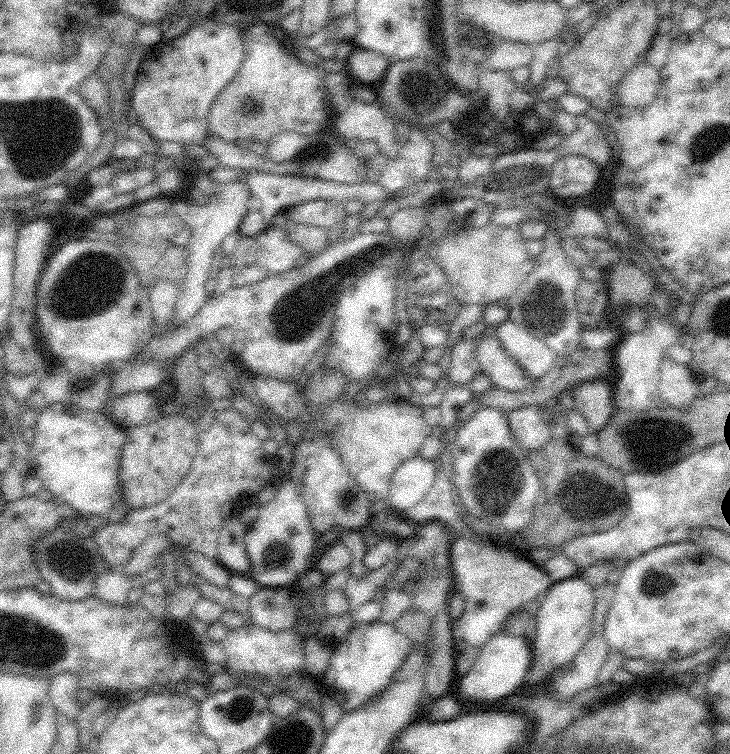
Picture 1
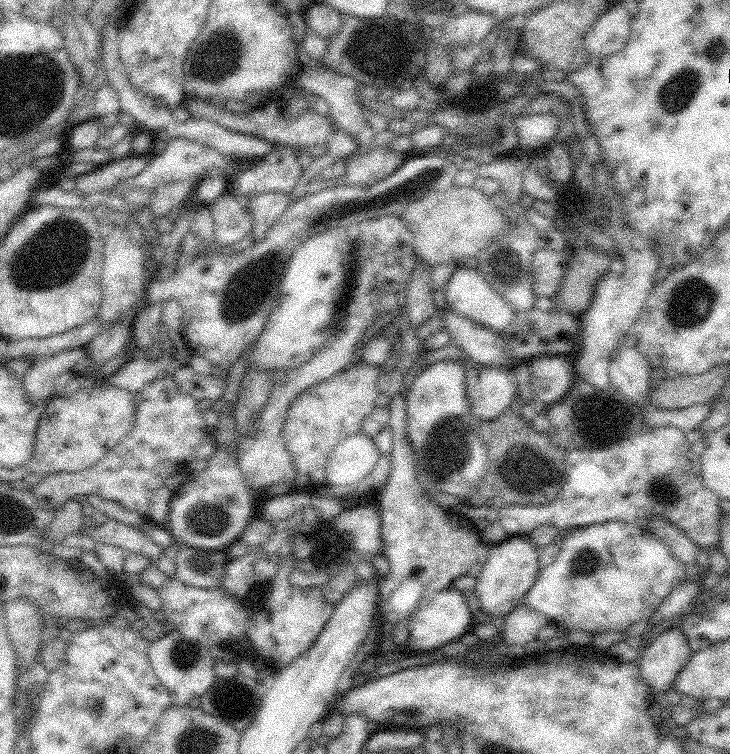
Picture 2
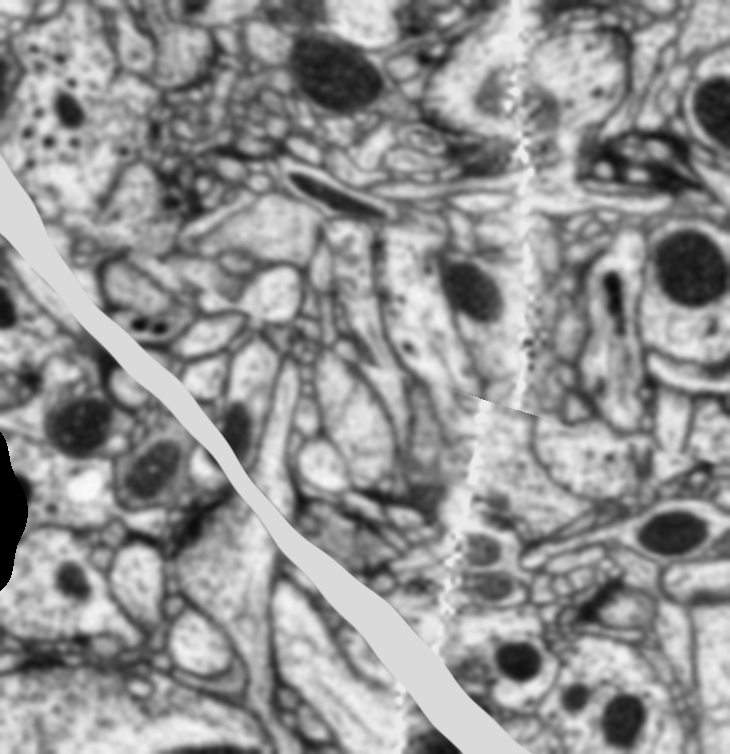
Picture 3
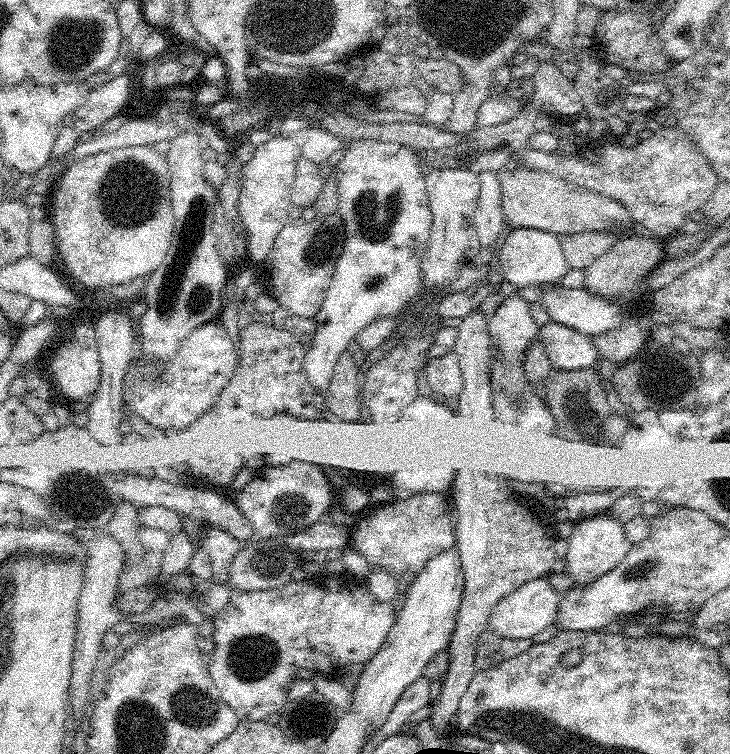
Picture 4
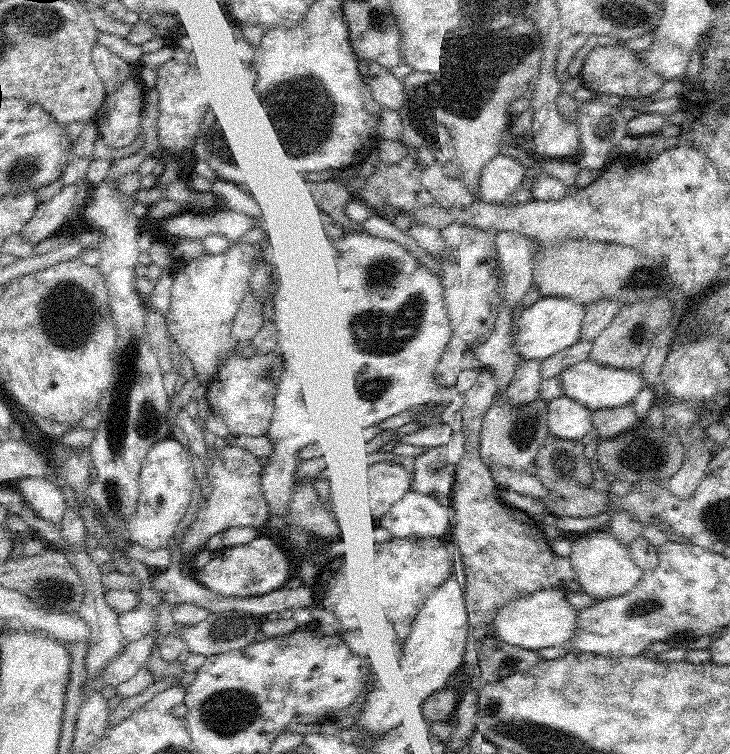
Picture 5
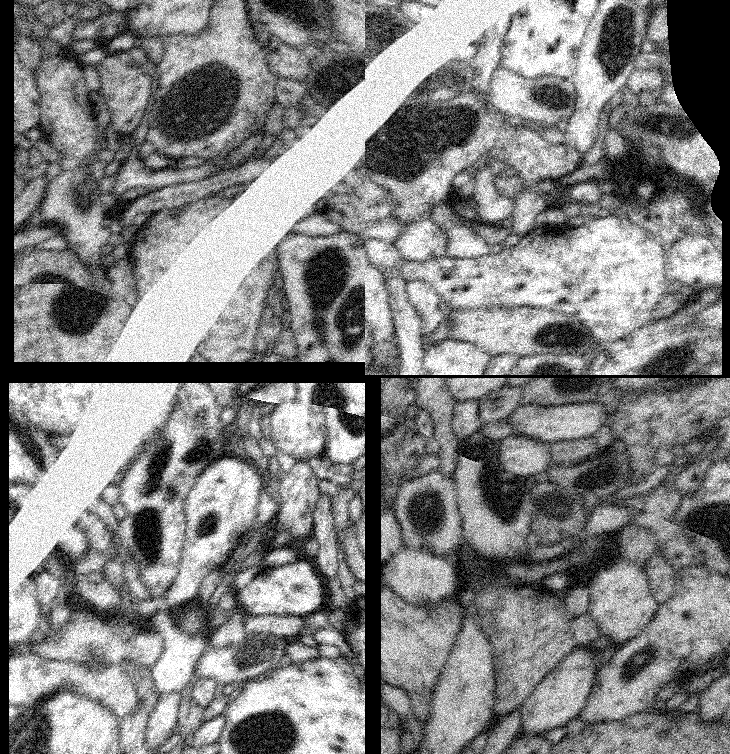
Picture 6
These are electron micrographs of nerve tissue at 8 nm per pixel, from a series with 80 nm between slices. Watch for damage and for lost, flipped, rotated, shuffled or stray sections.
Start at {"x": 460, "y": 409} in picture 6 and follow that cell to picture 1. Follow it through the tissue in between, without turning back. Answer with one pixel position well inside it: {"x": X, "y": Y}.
{"x": 490, "y": 468}

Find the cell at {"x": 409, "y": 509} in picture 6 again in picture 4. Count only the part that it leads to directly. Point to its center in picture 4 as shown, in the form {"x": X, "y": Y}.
{"x": 444, "y": 374}

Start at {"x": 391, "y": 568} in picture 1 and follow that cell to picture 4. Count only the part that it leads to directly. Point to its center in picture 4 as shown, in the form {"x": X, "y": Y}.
{"x": 326, "y": 624}

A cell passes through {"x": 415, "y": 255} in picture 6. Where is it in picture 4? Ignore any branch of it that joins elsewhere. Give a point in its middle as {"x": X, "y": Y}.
{"x": 500, "y": 109}

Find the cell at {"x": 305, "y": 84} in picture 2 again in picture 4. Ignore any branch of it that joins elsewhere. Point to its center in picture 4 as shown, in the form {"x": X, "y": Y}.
{"x": 440, "y": 107}

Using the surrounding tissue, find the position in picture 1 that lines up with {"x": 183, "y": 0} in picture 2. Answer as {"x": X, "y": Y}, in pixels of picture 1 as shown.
{"x": 209, "y": 50}

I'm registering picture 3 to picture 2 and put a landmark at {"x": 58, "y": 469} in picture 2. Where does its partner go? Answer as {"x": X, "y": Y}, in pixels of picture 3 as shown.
{"x": 608, "y": 493}

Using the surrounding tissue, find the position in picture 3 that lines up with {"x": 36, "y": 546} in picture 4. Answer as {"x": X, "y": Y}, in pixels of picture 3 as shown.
{"x": 721, "y": 575}

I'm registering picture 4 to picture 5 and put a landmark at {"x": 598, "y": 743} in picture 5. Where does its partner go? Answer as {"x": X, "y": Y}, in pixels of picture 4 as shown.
{"x": 567, "y": 724}

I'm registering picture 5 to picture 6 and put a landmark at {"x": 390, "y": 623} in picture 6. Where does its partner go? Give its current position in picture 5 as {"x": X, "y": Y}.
{"x": 381, "y": 569}

